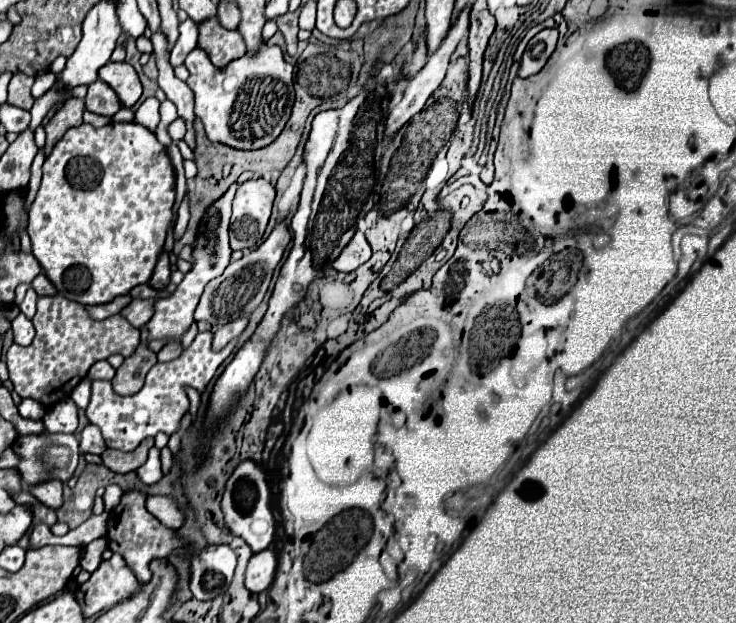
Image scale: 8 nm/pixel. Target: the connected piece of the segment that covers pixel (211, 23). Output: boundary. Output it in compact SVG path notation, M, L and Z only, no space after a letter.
M207 19L199 25L199 47L205 49L217 67L225 67L229 61L245 53L245 43L237 31L229 31L219 21Z

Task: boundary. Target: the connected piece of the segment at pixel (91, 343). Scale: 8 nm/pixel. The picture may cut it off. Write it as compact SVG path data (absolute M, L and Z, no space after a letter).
M53 295L53 297L39 297L37 301L37 313L33 317L33 325L35 325L35 339L29 347L21 347L17 343L13 343L5 355L5 361L7 361L7 367L9 367L9 379L13 381L15 385L15 391L21 395L21 397L31 397L31 399L37 399L41 401L45 407L51 407L55 405L57 401L65 399L71 395L71 391L75 389L75 385L85 379L89 367L95 363L95 361L101 361L101 359L107 359L109 355L113 353L121 353L123 357L129 357L137 347L139 347L139 329L135 329L133 325L129 325L127 319L123 319L121 315L113 315L105 321L95 321L87 315L85 307L75 303L75 301L69 301L67 297L63 295Z

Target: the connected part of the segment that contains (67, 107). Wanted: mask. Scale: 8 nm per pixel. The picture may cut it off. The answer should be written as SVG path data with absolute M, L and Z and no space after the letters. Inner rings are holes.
M69 97L65 99L65 103L61 105L61 109L55 111L55 115L49 119L45 131L47 131L47 145L45 145L45 153L49 155L49 151L53 149L53 145L65 135L67 129L77 127L83 123L83 111L85 111L85 103L79 97Z

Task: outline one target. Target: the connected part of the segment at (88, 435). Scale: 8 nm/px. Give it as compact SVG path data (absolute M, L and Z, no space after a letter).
M87 425L83 431L81 431L81 451L83 453L95 453L95 455L101 455L105 451L105 441L103 441L103 435L101 431L95 427L95 425Z

